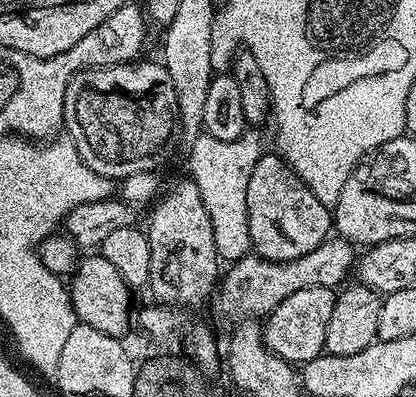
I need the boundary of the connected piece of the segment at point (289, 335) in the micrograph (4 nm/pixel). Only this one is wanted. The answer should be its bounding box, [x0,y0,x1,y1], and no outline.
[264,288,337,364]

